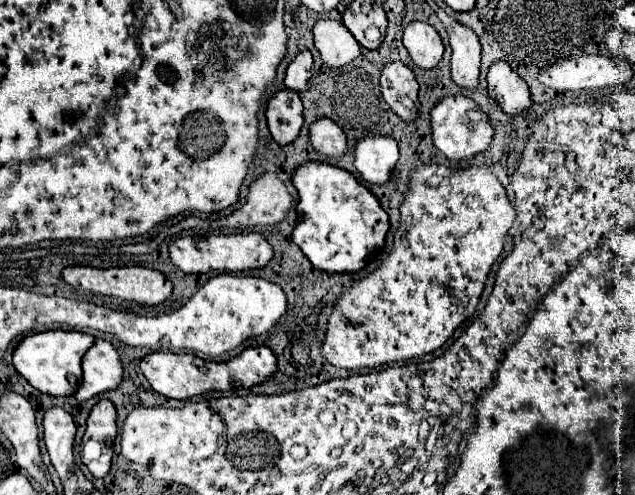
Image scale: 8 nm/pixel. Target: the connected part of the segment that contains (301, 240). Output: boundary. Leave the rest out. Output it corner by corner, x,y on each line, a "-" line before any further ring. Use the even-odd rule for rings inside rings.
302,162
292,174
292,184
298,190
298,222
292,230
292,240
314,268
324,272
358,272
364,268
368,254
384,246
384,236
390,228
388,214
376,196
348,170
326,162

